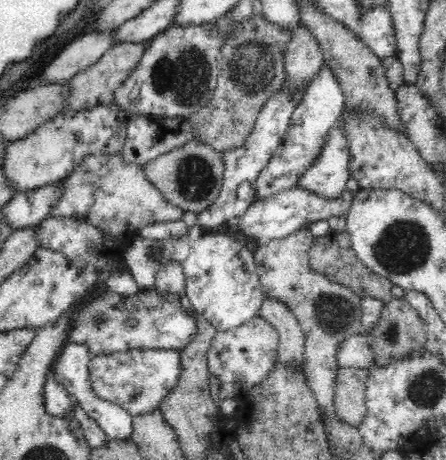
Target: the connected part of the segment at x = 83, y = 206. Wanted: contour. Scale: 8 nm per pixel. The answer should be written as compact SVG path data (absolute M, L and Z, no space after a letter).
M121 152L109 155L102 153L86 155L75 167L74 172L66 179L59 181L62 183L61 195L52 205L49 214L50 217L60 219L74 218L78 222L89 222L103 234L104 239L126 237L128 232L140 230L144 226L148 226L148 224L182 219L184 211L170 204L170 201L162 196L160 191L148 181L140 165L126 163L122 158Z

